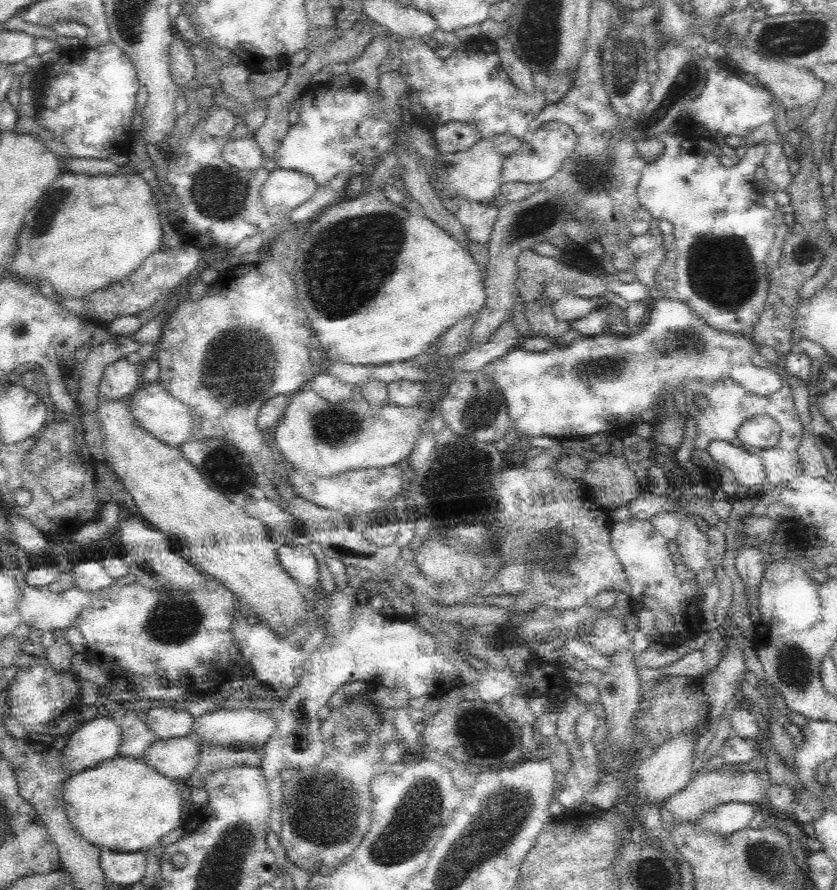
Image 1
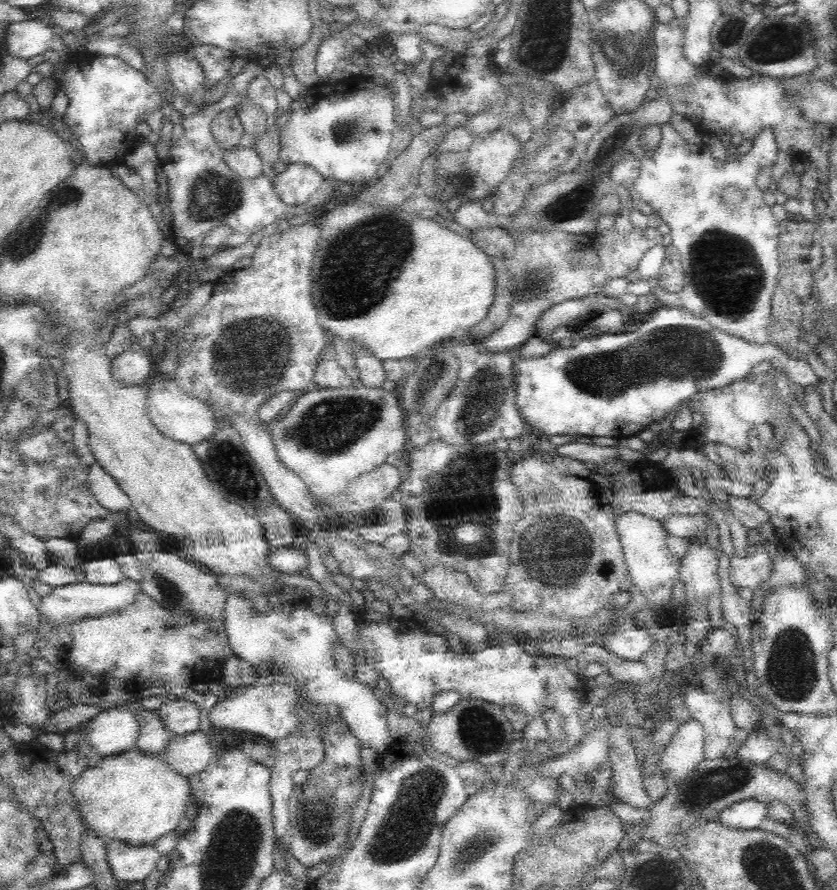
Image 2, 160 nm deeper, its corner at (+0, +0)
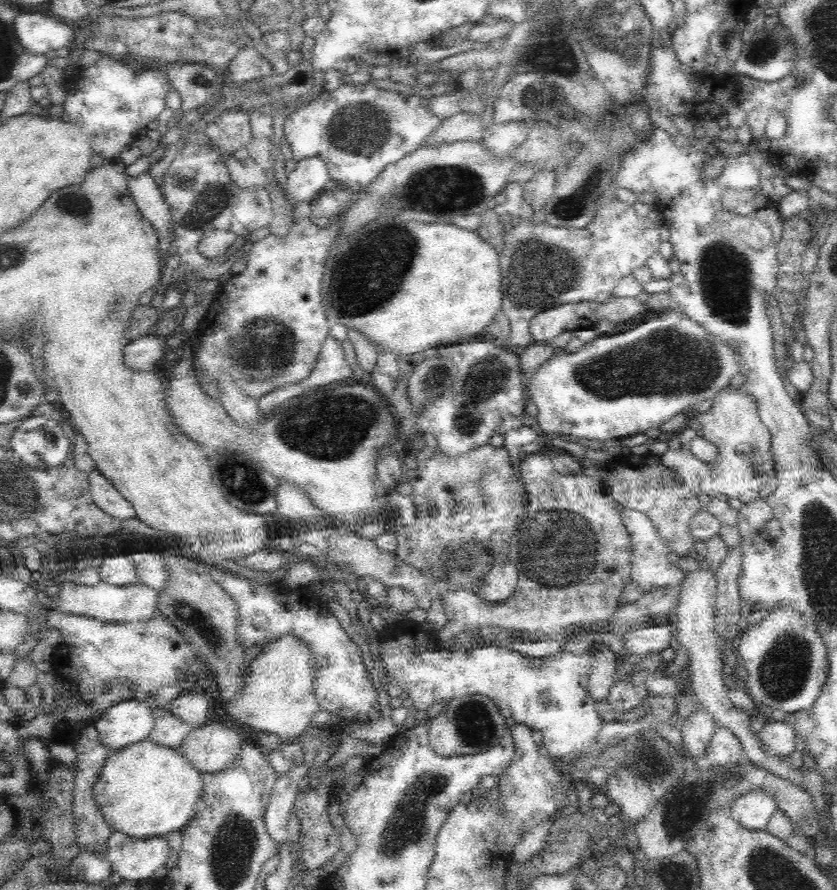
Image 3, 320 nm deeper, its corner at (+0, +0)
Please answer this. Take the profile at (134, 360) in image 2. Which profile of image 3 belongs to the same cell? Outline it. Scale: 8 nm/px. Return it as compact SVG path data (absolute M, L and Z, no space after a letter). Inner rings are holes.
M153 335L144 336L127 343L122 358L124 363L126 363L126 367L138 371L152 371L154 366L156 366L156 362L164 356L162 351L163 341L160 337Z

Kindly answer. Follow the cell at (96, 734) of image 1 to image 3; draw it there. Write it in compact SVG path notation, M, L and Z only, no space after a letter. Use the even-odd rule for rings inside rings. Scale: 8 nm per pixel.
M137 697L110 706L94 724L99 740L109 750L120 750L148 739L154 726L151 703Z

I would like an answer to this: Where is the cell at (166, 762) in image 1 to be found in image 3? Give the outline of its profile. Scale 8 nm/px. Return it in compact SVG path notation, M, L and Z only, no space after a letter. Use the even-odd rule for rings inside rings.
M206 724L194 727L184 738L180 752L201 773L220 772L240 753L240 734L224 724Z

